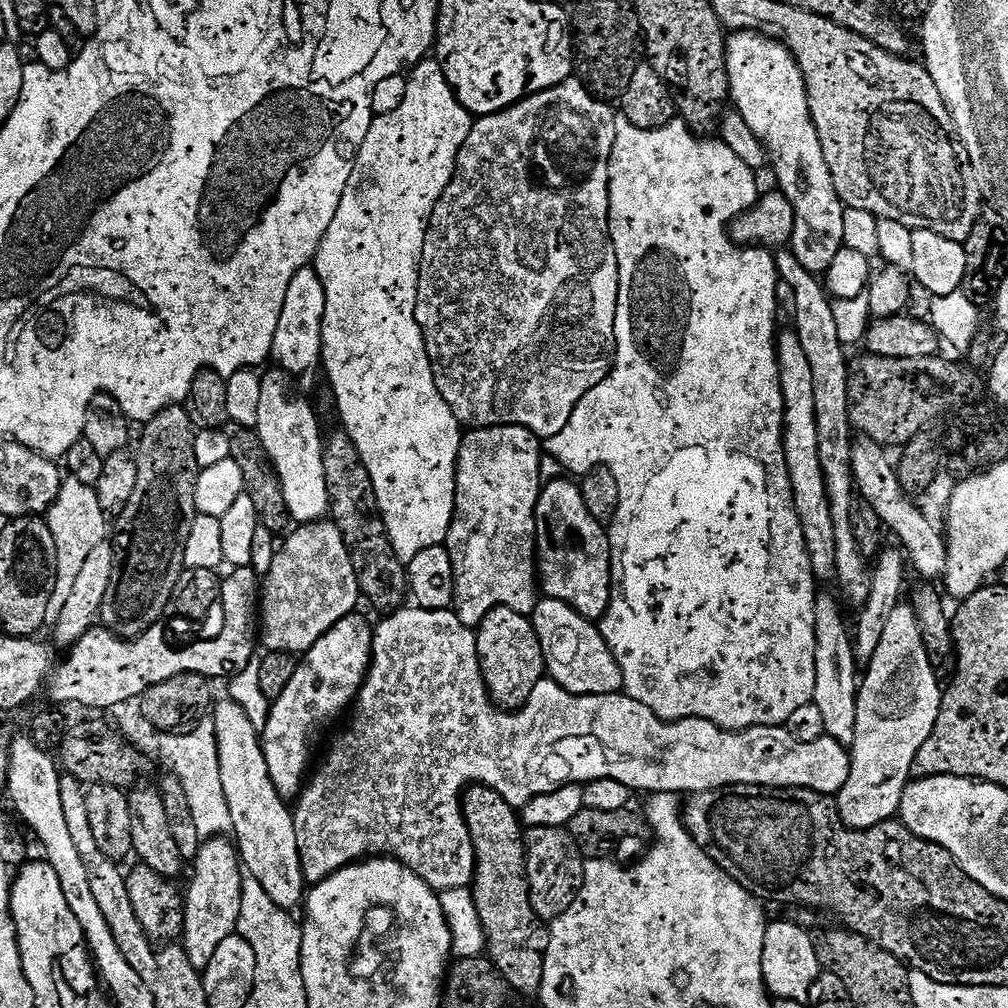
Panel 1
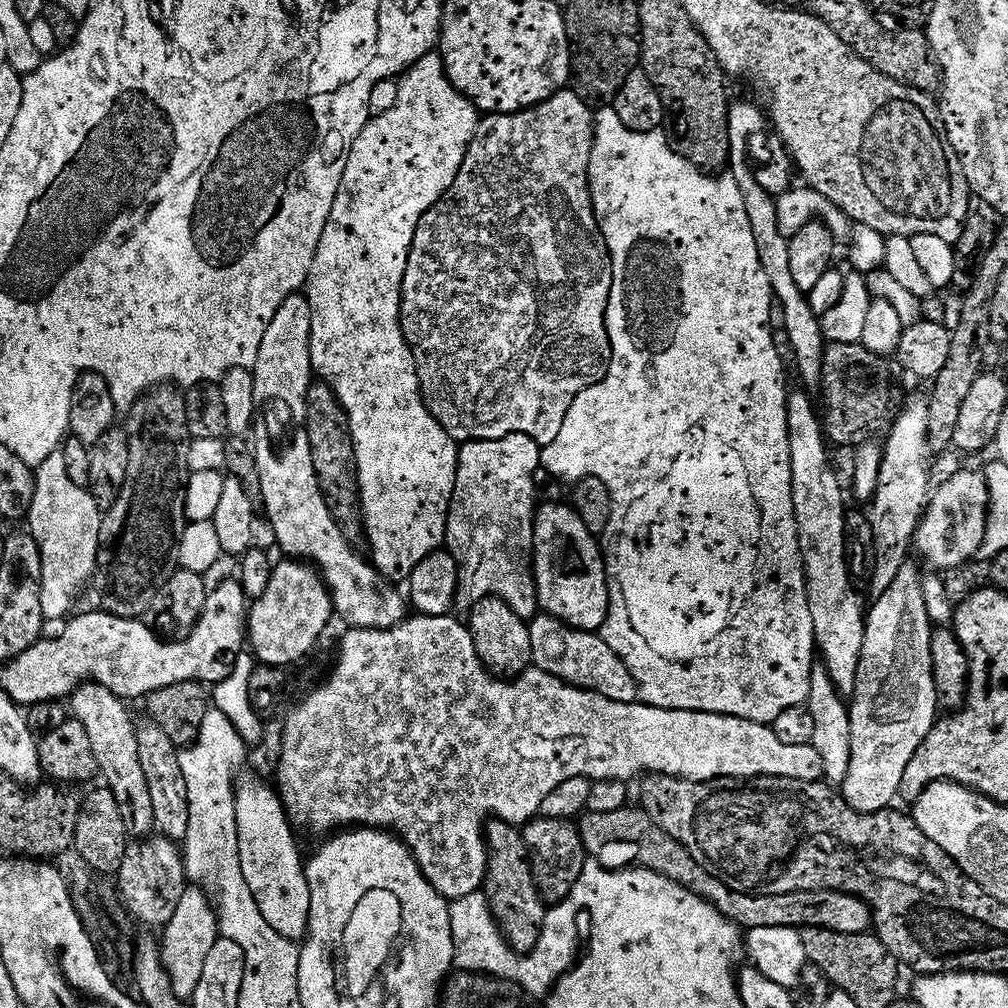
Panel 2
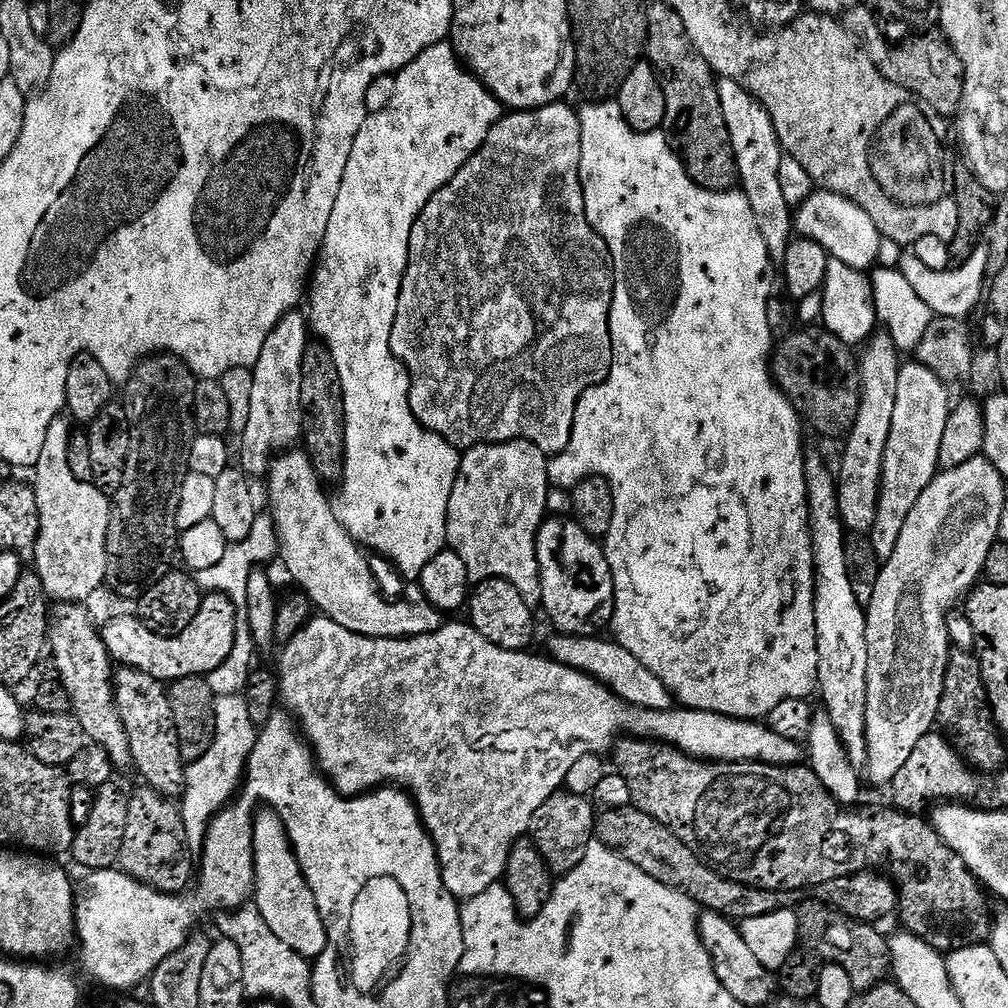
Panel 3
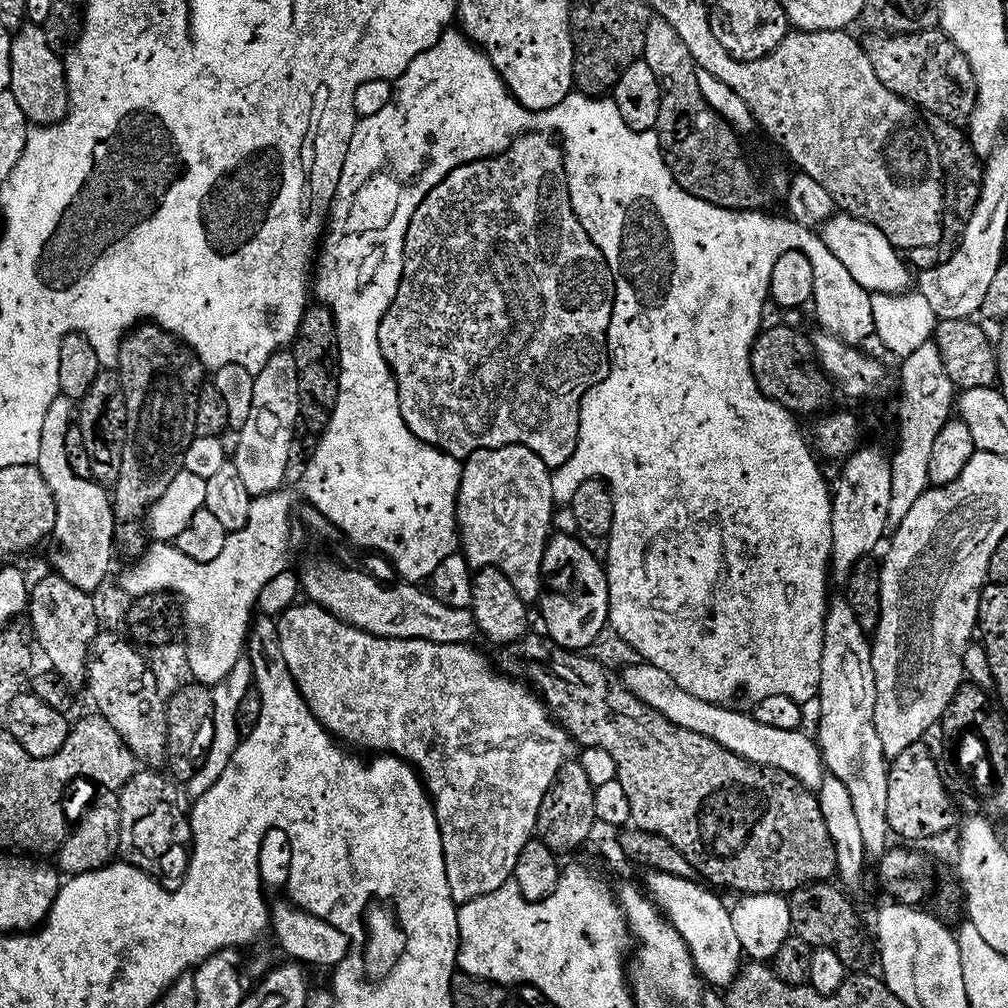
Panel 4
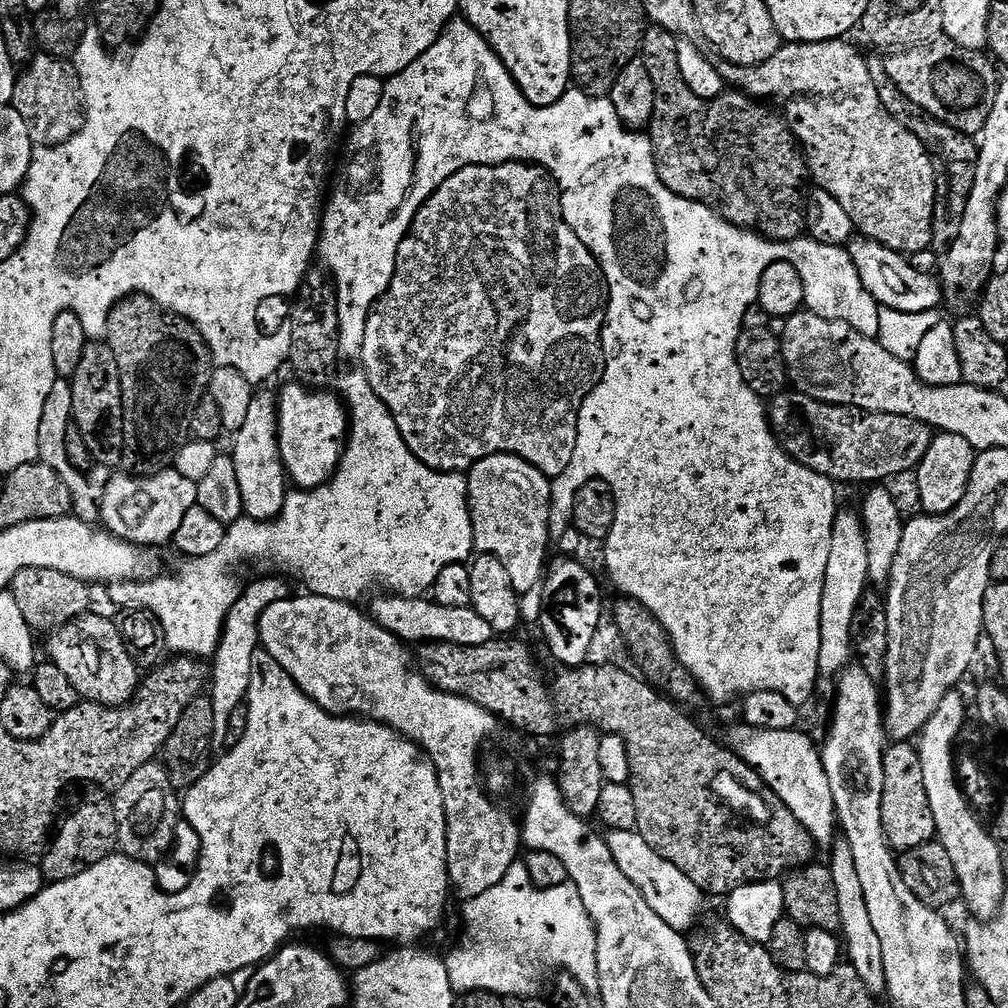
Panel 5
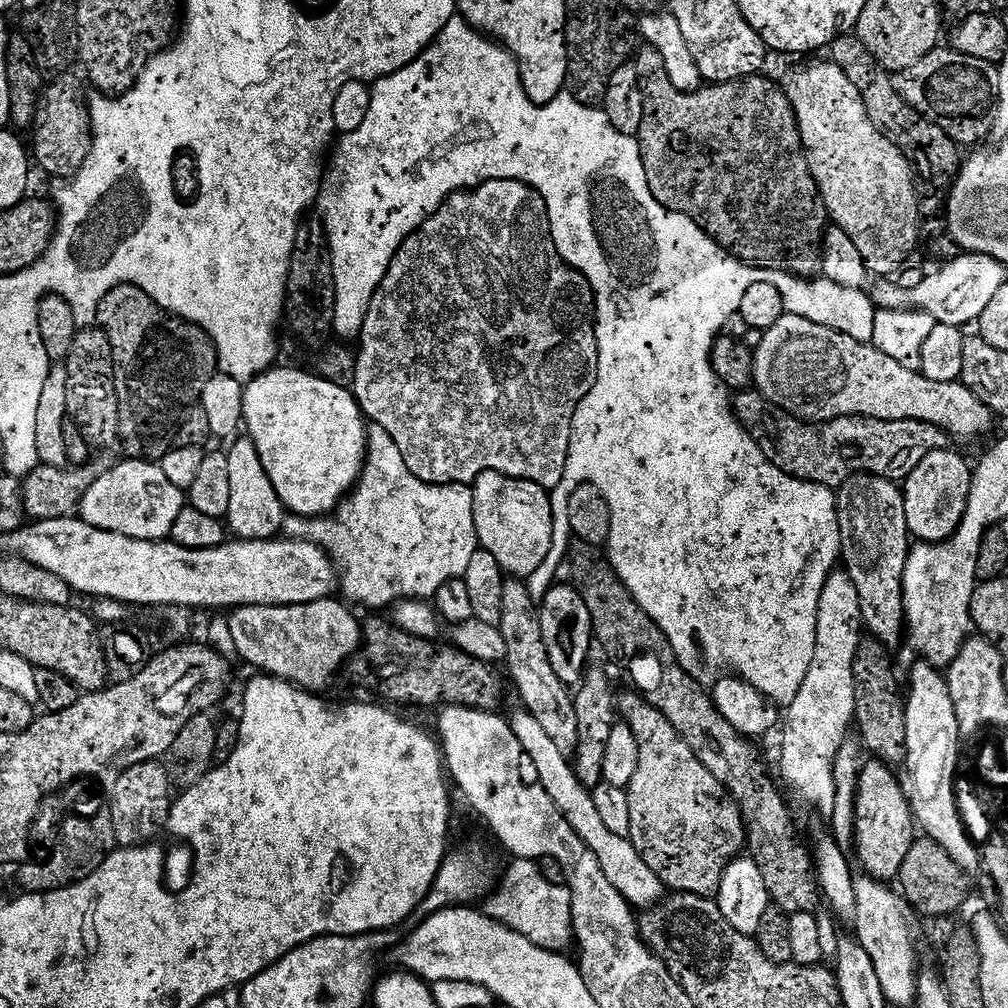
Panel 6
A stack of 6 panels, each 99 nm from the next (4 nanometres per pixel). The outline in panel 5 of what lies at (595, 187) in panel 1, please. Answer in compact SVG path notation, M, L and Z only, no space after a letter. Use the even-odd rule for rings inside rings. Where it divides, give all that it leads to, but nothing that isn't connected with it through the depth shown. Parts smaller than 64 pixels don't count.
M517 162L515 164L475 164L469 168L463 168L453 174L453 176L446 182L442 182L442 186L436 191L435 194L430 197L426 203L424 203L418 210L418 214L414 218L412 223L412 229L408 231L407 236L404 237L402 246L398 246L398 258L396 259L396 269L394 270L394 278L392 284L388 287L388 292L376 303L376 307L373 308L370 318L366 322L366 342L359 357L364 360L362 365L362 371L367 376L372 389L378 394L380 401L387 406L390 410L390 414L394 418L394 422L398 426L400 433L404 435L404 441L408 443L408 447L416 453L416 457L420 459L424 464L435 468L438 472L460 472L461 470L467 470L472 465L477 464L482 458L487 456L493 456L499 452L508 452L511 456L520 456L526 462L530 462L538 471L546 477L553 478L558 474L562 474L562 470L566 470L566 466L570 466L570 458L574 458L574 446L578 442L578 414L580 413L582 402L586 395L586 388L582 388L580 384L572 386L572 376L580 374L582 376L582 366L580 366L580 356L578 356L578 350L574 346L574 324L566 324L566 332L564 332L564 320L558 316L556 308L554 308L554 294L550 290L544 290L538 280L534 278L532 274L532 264L530 260L526 260L526 236L573 236L574 230L570 230L570 226L564 220L562 214L562 206L560 205L560 186L557 184L556 179L546 171L535 164L525 164L523 162Z

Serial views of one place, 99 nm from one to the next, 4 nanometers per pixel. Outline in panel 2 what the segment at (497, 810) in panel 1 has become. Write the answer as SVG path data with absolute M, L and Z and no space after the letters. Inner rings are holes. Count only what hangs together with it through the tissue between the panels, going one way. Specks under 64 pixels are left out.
M499 818L489 819L486 824L486 843L488 845L488 873L484 876L482 891L488 898L493 918L500 925L504 937L508 939L508 945L519 954L522 949L534 946L540 937L546 915L546 901L534 882L532 863L527 859L528 847L524 844L521 829L515 823Z

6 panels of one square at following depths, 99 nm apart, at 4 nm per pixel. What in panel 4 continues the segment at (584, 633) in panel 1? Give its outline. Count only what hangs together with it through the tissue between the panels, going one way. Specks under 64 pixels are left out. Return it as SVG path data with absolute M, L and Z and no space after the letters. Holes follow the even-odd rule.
M640 663L623 669L622 679L628 688L646 706L658 710L664 718L670 718L674 726L682 726L682 730L690 730L694 734L702 734L714 742L718 742L726 750L738 754L755 764L765 764L768 768L777 768L802 782L802 786L819 790L824 785L826 769L824 756L820 752L819 743L807 736L804 730L778 730L758 722L755 715L735 708L714 706L710 702L702 702L702 698L694 698L694 694L686 694L666 670L658 670L653 664Z

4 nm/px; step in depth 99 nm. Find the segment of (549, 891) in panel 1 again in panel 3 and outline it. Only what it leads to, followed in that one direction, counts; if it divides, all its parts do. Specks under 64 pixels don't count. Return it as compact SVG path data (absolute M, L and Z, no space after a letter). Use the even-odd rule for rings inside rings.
M558 790L546 802L536 805L530 818L527 835L536 844L549 872L563 874L581 867L584 847L594 836L594 804L588 796L579 796L567 790Z

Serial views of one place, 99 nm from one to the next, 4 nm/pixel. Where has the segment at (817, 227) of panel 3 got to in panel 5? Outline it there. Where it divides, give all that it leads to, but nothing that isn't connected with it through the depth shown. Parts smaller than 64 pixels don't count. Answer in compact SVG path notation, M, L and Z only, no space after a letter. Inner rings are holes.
M861 235L850 240L848 249L862 284L881 307L916 314L934 311L940 306L944 294L941 281L931 274L917 272L905 255Z

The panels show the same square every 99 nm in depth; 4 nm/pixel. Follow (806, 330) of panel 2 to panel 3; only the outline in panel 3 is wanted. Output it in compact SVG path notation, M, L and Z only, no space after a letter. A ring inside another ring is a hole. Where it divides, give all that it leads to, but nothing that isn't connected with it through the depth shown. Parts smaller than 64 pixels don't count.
M721 77L717 81L717 88L719 101L722 102L723 118L726 119L727 128L730 130L732 149L736 156L736 172L738 180L742 182L741 189L751 204L755 225L758 226L759 234L762 235L762 242L766 242L769 261L783 262L789 246L794 241L794 212L790 204L786 202L786 194L780 184L784 151L780 145L777 131L774 130L773 120L770 118L769 112L741 84L732 79Z

